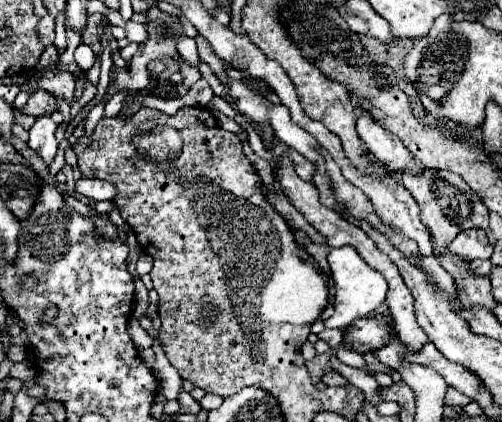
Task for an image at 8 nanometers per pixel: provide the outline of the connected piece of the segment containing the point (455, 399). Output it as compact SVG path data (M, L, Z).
M449 388L445 402L447 402L447 406L465 406L465 404L469 404L469 398L463 396L461 392L457 392L455 388Z

